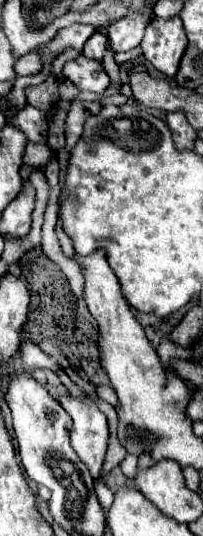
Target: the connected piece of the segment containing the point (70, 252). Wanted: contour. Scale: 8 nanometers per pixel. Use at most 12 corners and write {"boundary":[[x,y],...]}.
{"boundary":[[61,220],[55,227],[55,231],[64,254],[74,257],[74,248],[71,238],[63,231]]}

